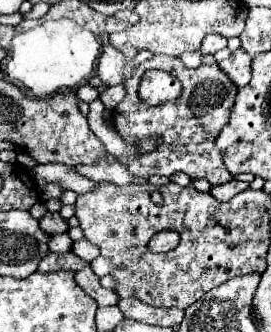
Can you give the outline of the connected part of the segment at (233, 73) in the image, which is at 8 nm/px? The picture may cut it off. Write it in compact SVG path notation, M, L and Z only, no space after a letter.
M235 50L231 52L231 56L227 60L223 60L219 66L223 68L223 72L239 86L243 88L249 80L251 80L251 56L245 50Z

